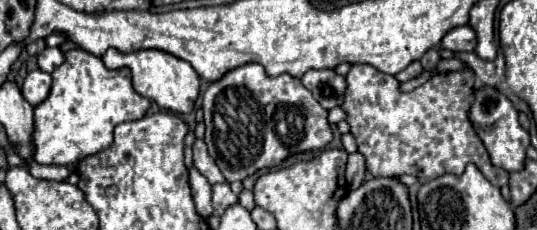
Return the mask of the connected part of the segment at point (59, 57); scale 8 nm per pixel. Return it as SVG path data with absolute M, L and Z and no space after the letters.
M44 48L44 52L38 56L38 66L44 72L52 72L64 62L64 54L60 48Z

